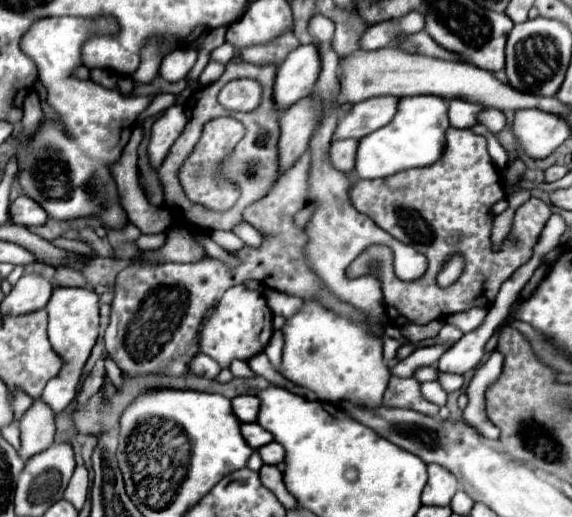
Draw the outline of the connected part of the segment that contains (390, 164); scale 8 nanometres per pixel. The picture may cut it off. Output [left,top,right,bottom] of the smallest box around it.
[354,96,448,178]

